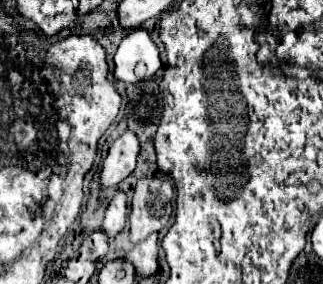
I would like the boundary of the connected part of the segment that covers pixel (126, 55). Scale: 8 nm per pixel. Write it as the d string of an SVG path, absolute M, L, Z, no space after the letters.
M142 27L132 29L118 45L114 55L114 75L124 83L136 83L152 77L160 67L160 51Z

